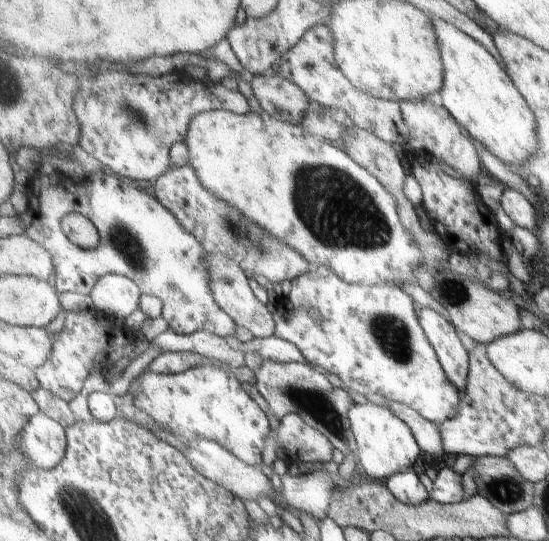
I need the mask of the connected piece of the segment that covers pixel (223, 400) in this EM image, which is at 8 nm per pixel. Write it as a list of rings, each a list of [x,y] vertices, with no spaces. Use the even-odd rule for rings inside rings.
[[[200,364],[179,373],[154,374],[145,369],[133,380],[144,384],[144,392],[138,398],[138,404],[156,422],[190,439],[204,436],[208,440],[216,440],[241,461],[252,464],[252,469],[258,469],[265,462],[274,424],[256,404],[256,400],[252,400],[234,373],[217,367],[217,364]],[[204,428],[208,428],[208,432],[193,432]]]

